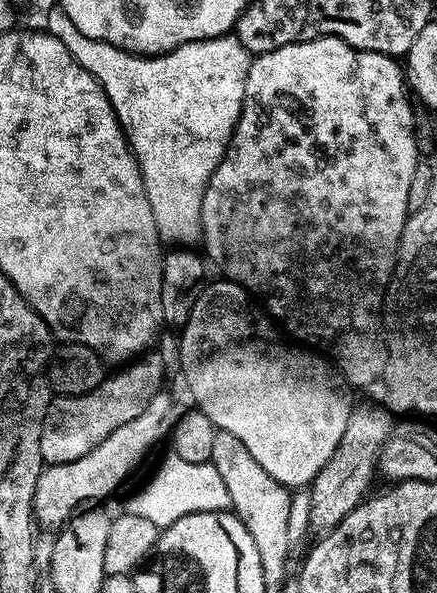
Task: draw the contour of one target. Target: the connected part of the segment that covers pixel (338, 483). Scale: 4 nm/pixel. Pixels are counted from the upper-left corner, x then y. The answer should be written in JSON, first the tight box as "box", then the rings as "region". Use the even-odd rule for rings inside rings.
{"box":[307,405,395,535],"region":[[[377,405],[354,408],[335,455],[313,481],[313,494],[307,498],[310,527],[314,534],[326,535],[332,532],[343,523],[343,519],[347,519],[347,515],[351,515],[351,511],[355,511],[355,507],[359,507],[370,496],[373,476],[376,478],[379,473],[381,453],[395,428],[394,414],[388,408],[385,409],[380,409]]]}

